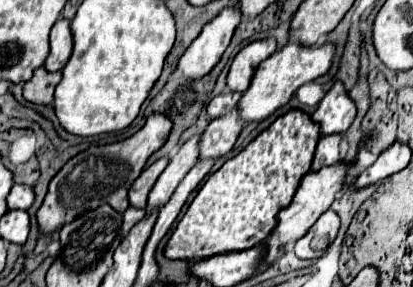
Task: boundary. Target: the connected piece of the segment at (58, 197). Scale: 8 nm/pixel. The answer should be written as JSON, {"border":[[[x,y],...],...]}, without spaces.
{"border":[[[153,113],[147,117],[143,129],[139,129],[129,139],[109,143],[109,145],[91,145],[87,151],[71,157],[63,165],[63,169],[51,179],[49,193],[37,211],[39,233],[51,235],[65,223],[77,219],[77,215],[85,213],[91,207],[99,207],[103,203],[109,203],[117,213],[123,213],[129,207],[127,191],[131,183],[143,171],[149,155],[155,153],[165,143],[169,131],[171,131],[171,121],[165,115]]]}

